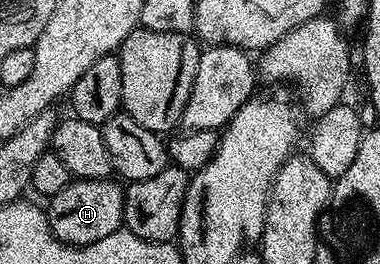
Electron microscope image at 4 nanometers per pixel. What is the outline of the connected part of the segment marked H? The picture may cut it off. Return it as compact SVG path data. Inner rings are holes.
M73 179L58 194L47 201L46 215L53 234L63 244L89 244L106 238L106 234L121 231L124 222L124 188L116 185L115 179L78 180Z

